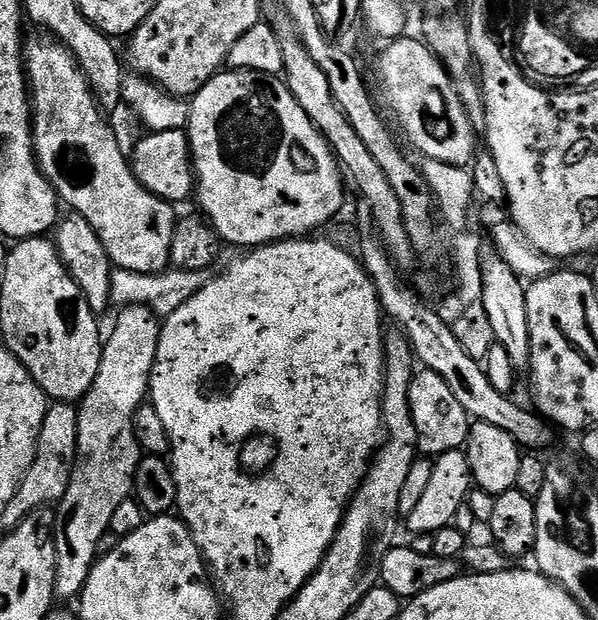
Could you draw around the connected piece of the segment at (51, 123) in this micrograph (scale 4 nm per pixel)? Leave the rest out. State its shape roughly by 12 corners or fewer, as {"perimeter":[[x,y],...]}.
{"perimeter":[[24,42],[40,173],[122,271],[170,264],[173,205],[70,50]]}

